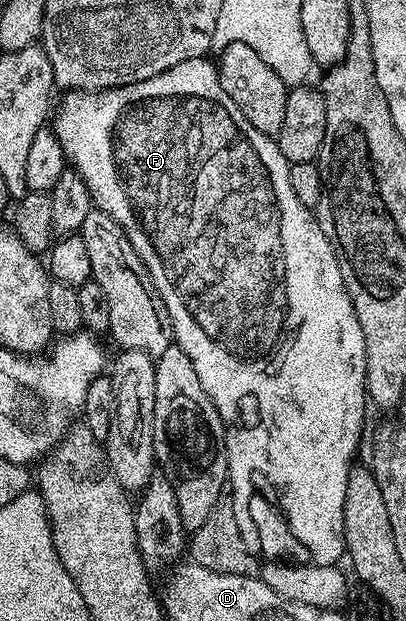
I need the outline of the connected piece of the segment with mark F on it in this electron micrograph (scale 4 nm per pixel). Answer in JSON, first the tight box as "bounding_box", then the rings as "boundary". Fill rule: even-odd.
{"bounding_box":[54,57,369,566],"boundary":[[[207,57],[194,60],[182,60],[150,80],[138,84],[119,86],[113,90],[75,90],[65,93],[60,102],[60,111],[55,111],[54,129],[58,144],[70,163],[71,169],[82,176],[86,188],[92,197],[95,209],[114,216],[126,232],[134,252],[152,277],[156,297],[164,303],[168,318],[172,321],[172,337],[175,345],[190,356],[194,372],[198,372],[198,381],[206,388],[206,396],[218,408],[218,416],[224,422],[224,439],[228,453],[228,486],[234,508],[234,520],[238,520],[238,532],[242,532],[242,544],[253,552],[259,551],[258,531],[254,519],[250,516],[249,503],[252,494],[258,493],[281,511],[288,522],[293,536],[306,546],[311,561],[318,566],[334,566],[345,557],[344,549],[344,509],[346,508],[346,484],[354,465],[352,457],[360,446],[360,437],[364,434],[364,405],[369,405],[366,388],[366,340],[362,336],[362,324],[354,312],[354,304],[348,295],[346,284],[342,280],[342,268],[334,256],[326,232],[318,224],[315,213],[290,188],[290,163],[280,151],[280,143],[275,137],[258,132],[246,116],[226,96],[226,88],[220,83],[220,71],[208,63]]]}

